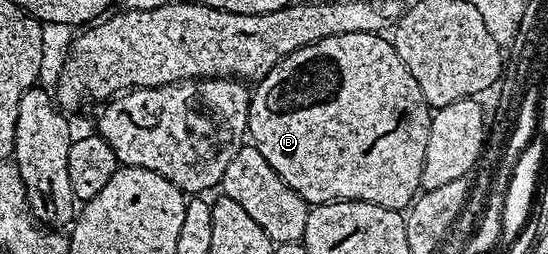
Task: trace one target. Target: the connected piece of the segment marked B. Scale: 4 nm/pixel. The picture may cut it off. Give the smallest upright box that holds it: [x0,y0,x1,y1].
[248,33,432,213]

